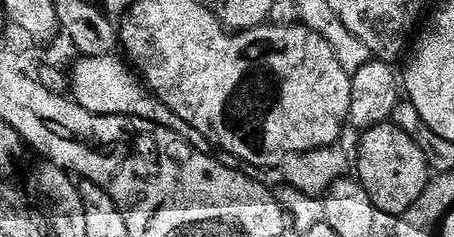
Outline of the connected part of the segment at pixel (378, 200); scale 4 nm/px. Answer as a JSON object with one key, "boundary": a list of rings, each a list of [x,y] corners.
{"boundary":[[[385,121],[378,126],[371,127],[360,135],[361,147],[355,158],[356,177],[373,201],[373,207],[382,215],[398,210],[398,215],[405,215],[423,196],[423,192],[430,184],[431,171],[429,161],[425,158],[423,148],[407,132],[393,125],[392,121]]]}

